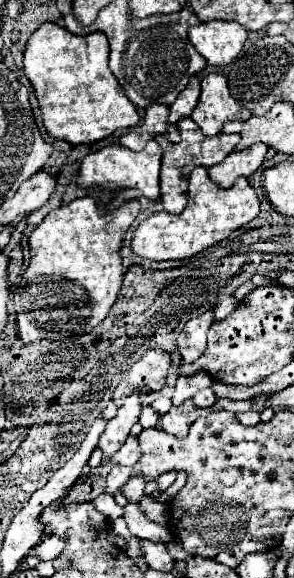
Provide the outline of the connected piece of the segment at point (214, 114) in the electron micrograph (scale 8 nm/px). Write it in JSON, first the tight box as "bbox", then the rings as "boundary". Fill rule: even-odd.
{"bbox":[191,73,251,135],"boundary":[[[213,73],[201,81],[201,95],[191,119],[199,125],[203,135],[217,135],[221,133],[225,121],[247,121],[249,117],[251,113],[231,97],[223,75]]]}

